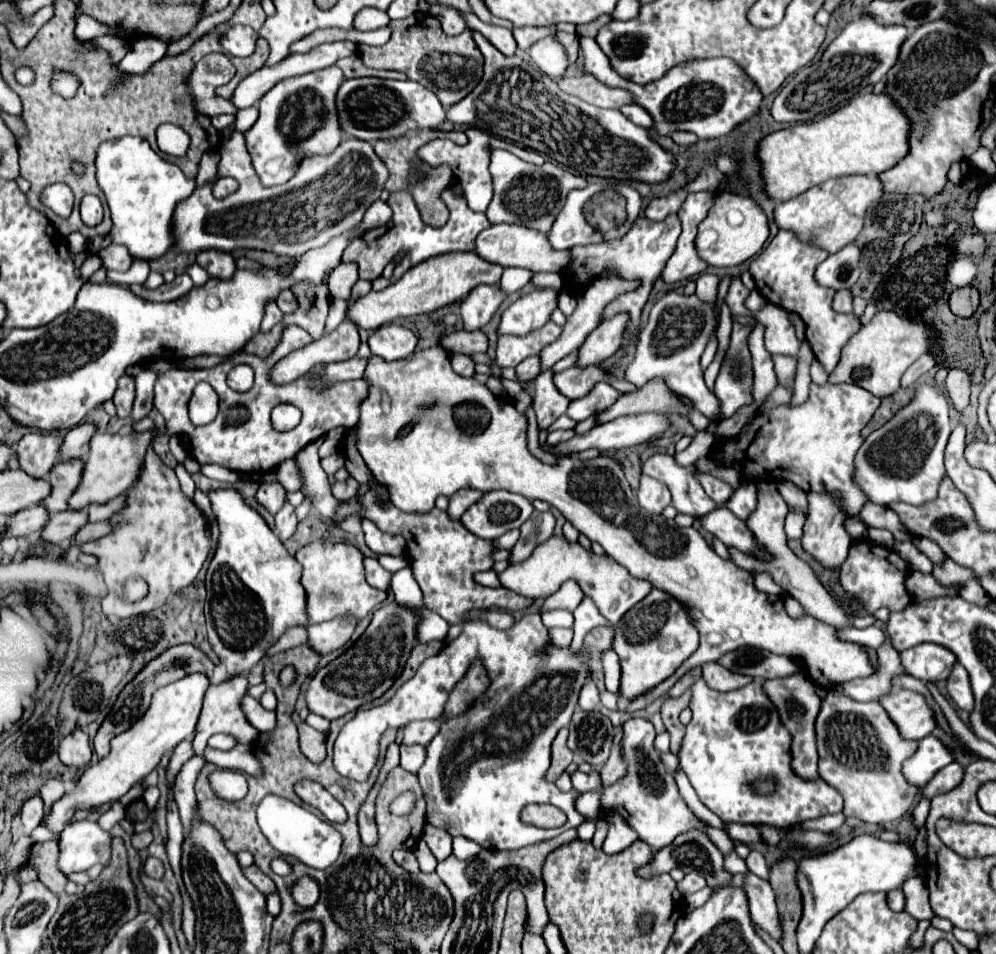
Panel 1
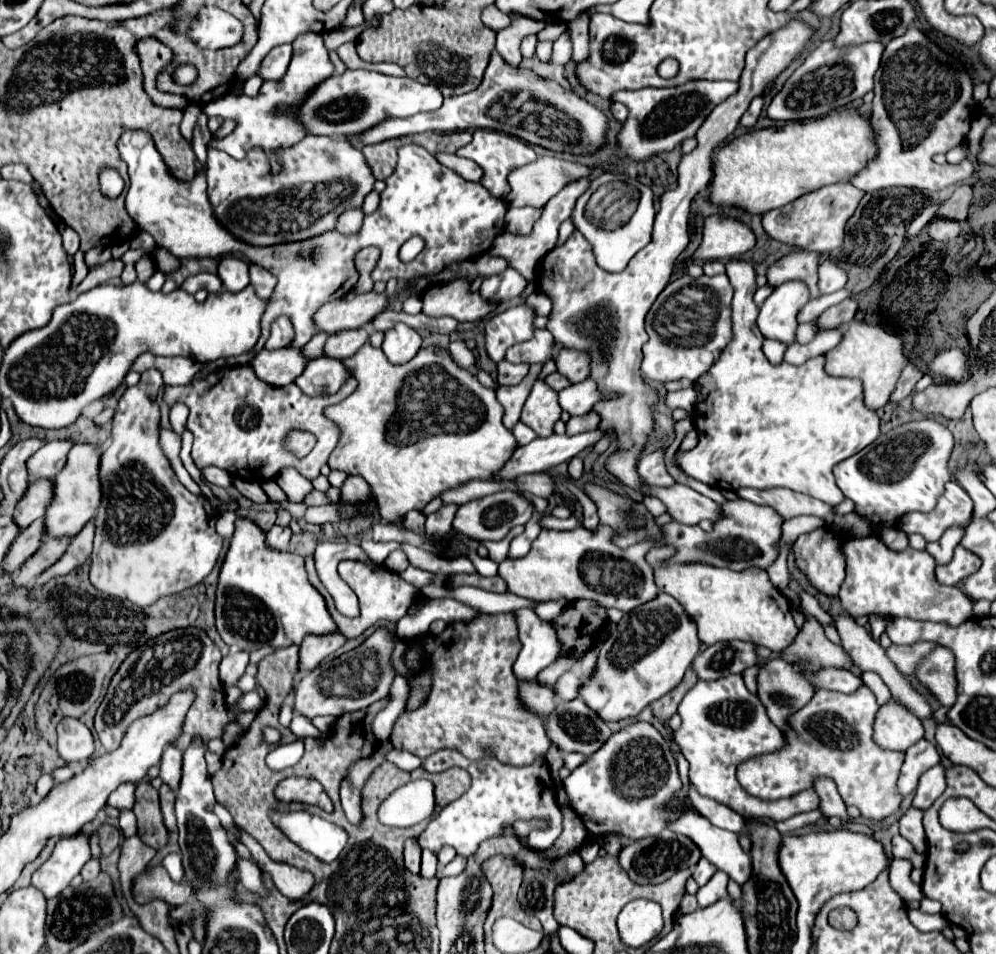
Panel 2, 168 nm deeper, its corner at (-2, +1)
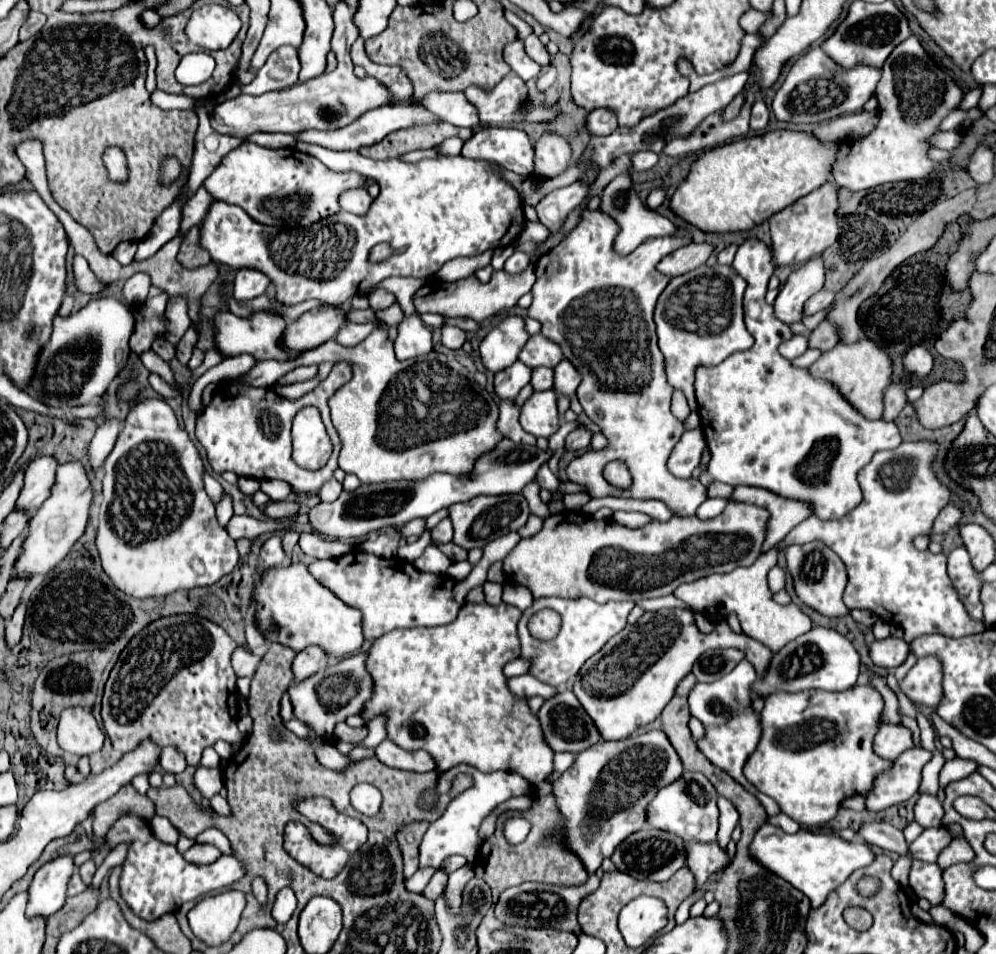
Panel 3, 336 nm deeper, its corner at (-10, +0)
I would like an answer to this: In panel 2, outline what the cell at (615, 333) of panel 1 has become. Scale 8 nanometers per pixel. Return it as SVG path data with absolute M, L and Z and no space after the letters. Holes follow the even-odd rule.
M561 349L555 357L557 371L563 373L569 381L579 383L591 375L591 359L589 353L577 351L577 349Z

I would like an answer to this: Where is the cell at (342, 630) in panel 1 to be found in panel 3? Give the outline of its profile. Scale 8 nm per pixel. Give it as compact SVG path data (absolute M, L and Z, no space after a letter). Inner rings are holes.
M319 646L305 648L293 660L293 680L301 682L301 680L309 678L313 672L327 668L327 660L329 660L329 656Z

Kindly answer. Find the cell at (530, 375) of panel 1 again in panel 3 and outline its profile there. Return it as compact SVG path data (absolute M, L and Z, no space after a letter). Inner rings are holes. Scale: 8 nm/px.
M515 362L513 366L505 368L503 372L497 372L495 376L495 392L501 400L515 400L517 394L525 384L529 384L531 368L527 368L523 362Z

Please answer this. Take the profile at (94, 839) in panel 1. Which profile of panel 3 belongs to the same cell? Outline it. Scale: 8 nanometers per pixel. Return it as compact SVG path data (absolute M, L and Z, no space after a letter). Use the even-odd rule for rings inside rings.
M61 856L61 858L55 858L43 864L35 872L31 886L27 890L29 902L27 902L25 916L27 918L35 918L35 916L49 918L57 910L61 910L65 904L67 882L73 870L75 870L73 856Z

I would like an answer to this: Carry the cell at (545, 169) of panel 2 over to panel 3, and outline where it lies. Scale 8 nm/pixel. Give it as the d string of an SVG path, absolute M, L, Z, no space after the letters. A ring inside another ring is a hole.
M545 132L535 142L535 176L555 178L567 170L571 148L565 138L555 132Z

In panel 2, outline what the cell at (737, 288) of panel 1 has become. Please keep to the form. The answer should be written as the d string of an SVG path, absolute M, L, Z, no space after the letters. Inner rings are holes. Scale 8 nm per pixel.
M729 261L727 263L727 277L731 281L731 287L735 289L735 295L733 295L733 339L729 341L729 345L721 351L721 357L717 359L717 363L709 369L709 375L703 375L699 379L701 383L701 395L699 395L699 403L695 405L695 413L693 413L693 423L695 423L695 429L699 433L699 443L695 449L691 451L677 451L675 453L675 459L677 459L677 465L687 473L691 475L693 479L701 481L701 483L707 483L711 487L717 487L717 489L741 489L741 487L753 487L753 489L771 489L771 487L787 487L787 489L793 489L793 491L799 491L799 493L805 493L809 497L815 497L831 507L837 507L845 495L841 493L841 489L837 487L835 483L835 477L833 477L833 467L859 453L861 449L865 449L869 443L873 443L877 437L879 437L879 417L873 409L869 409L863 401L863 385L859 379L839 379L839 377L831 377L825 373L825 355L821 357L815 357L815 359L809 359L807 363L795 367L795 365L787 365L787 363L781 363L781 365L771 365L767 361L767 357L763 355L761 351L761 343L763 343L763 335L761 331L757 329L757 315L759 315L759 309L757 305L753 303L753 293L757 291L757 285L755 285L755 271L753 267L747 263L747 261Z

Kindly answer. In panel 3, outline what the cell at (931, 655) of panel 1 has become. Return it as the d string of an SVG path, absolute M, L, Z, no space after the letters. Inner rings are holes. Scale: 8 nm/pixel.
M889 636L885 640L875 640L869 646L869 656L871 656L873 664L893 670L905 662L905 658L909 656L909 646L903 638Z

